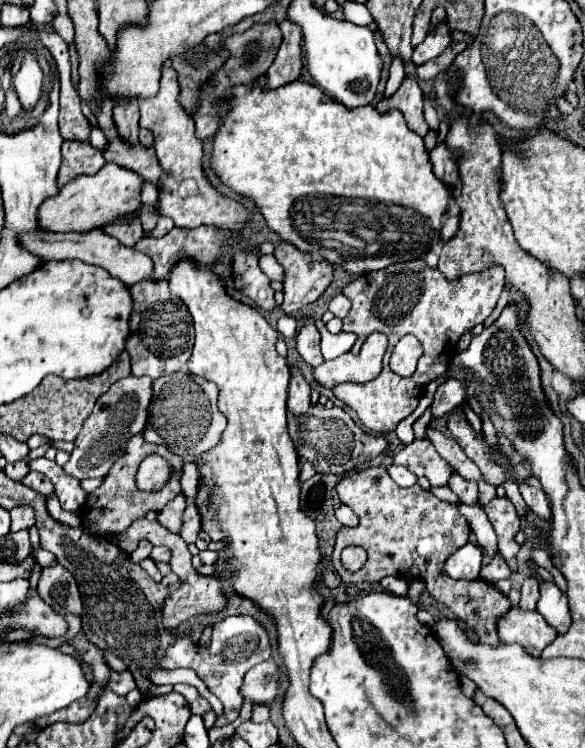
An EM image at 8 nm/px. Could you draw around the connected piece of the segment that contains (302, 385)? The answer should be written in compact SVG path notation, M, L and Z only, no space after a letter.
M292 367L290 385L288 385L288 409L296 415L306 413L310 407L310 385L304 379L300 367Z

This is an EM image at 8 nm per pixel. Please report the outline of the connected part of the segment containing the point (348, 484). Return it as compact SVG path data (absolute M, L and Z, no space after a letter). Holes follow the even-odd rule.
M384 465L346 473L336 485L336 491L338 491L340 501L350 505L360 519L358 527L354 529L342 527L336 537L332 565L334 565L334 571L338 567L338 575L342 577L342 581L376 583L386 575L422 579L428 587L428 593L438 603L448 607L458 621L466 623L476 633L478 643L490 645L490 647L500 645L496 627L498 627L498 619L512 607L510 599L484 579L456 581L456 579L450 579L444 571L446 559L454 551L458 551L462 545L466 545L468 535L470 535L470 525L458 513L458 507L454 503L440 501L432 491L424 491L418 483L412 487L398 487L388 477L388 471ZM348 545L358 545L366 549L368 553L366 565L356 573L344 569L340 563L340 551Z

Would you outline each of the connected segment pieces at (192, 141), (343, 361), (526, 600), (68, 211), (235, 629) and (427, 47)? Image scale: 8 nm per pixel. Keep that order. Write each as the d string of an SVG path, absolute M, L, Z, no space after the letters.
M164 63L160 77L160 91L154 97L136 99L140 107L140 127L148 127L152 131L154 149L164 169L164 175L160 179L162 191L158 197L160 215L172 217L176 227L186 227L186 229L208 225L218 229L242 231L250 223L252 213L240 201L222 195L210 183L202 167L204 143L194 135L194 119L190 119L190 115L184 111L184 107L178 101L178 95L180 95L180 87L178 87L176 71L168 63Z
M372 333L372 335L366 339L366 343L362 345L358 357L354 357L352 353L344 353L344 355L340 355L338 359L324 361L320 367L314 369L314 377L316 377L316 381L318 381L320 385L324 385L324 387L334 387L334 385L346 383L346 381L350 381L350 383L366 383L366 381L377 377L382 370L382 360L387 346L388 339L386 335L382 335L382 333Z
M532 575L532 577L526 577L524 585L522 585L522 591L520 591L520 603L518 607L524 607L524 611L532 611L536 609L536 603L538 603L538 579Z
M108 161L98 173L78 175L74 177L74 181L66 183L56 197L46 199L38 211L38 225L40 229L58 231L58 233L92 231L94 227L112 221L116 215L136 211L142 205L140 201L142 185L144 179L140 175L134 175L124 167L118 167L114 161Z
M236 615L226 617L218 623L218 631L212 635L212 643L208 649L194 647L190 639L176 639L172 647L168 647L164 659L160 661L162 669L176 669L176 667L192 667L198 677L208 685L208 689L222 701L224 705L224 717L216 721L218 727L232 723L240 717L242 709L242 697L238 693L238 687L242 685L244 673L254 667L256 663L262 663L272 657L272 645L266 629L250 615Z
M440 23L440 25L436 25L436 27L428 33L428 37L426 37L420 45L414 47L412 61L414 61L416 65L422 65L422 63L426 63L426 61L438 57L450 43L452 43L452 35L450 35L448 25L446 25L446 23Z

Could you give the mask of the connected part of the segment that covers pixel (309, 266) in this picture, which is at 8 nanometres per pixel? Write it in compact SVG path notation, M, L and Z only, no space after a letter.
M278 243L274 251L278 263L286 271L284 301L280 309L290 315L304 305L316 301L332 281L334 267L326 261L312 261L308 253L298 251L290 243Z

